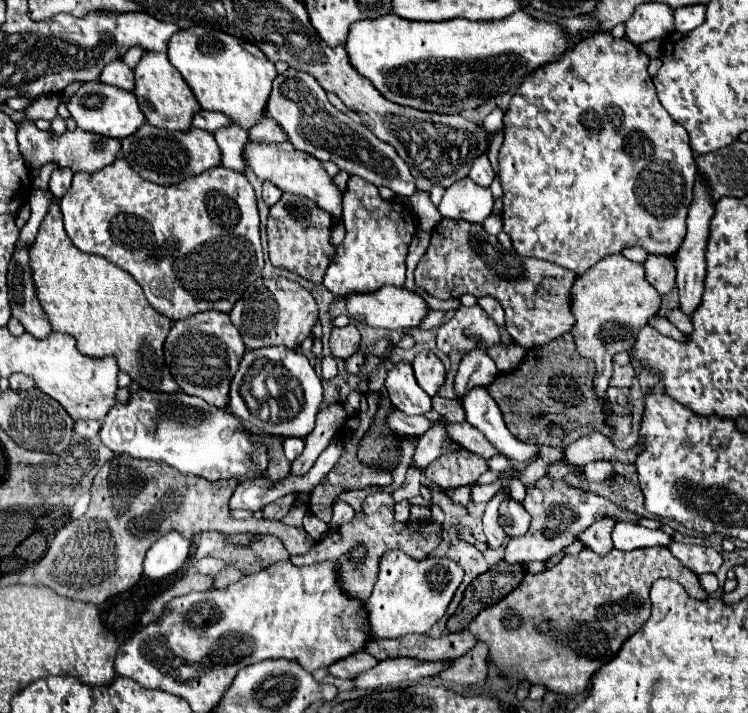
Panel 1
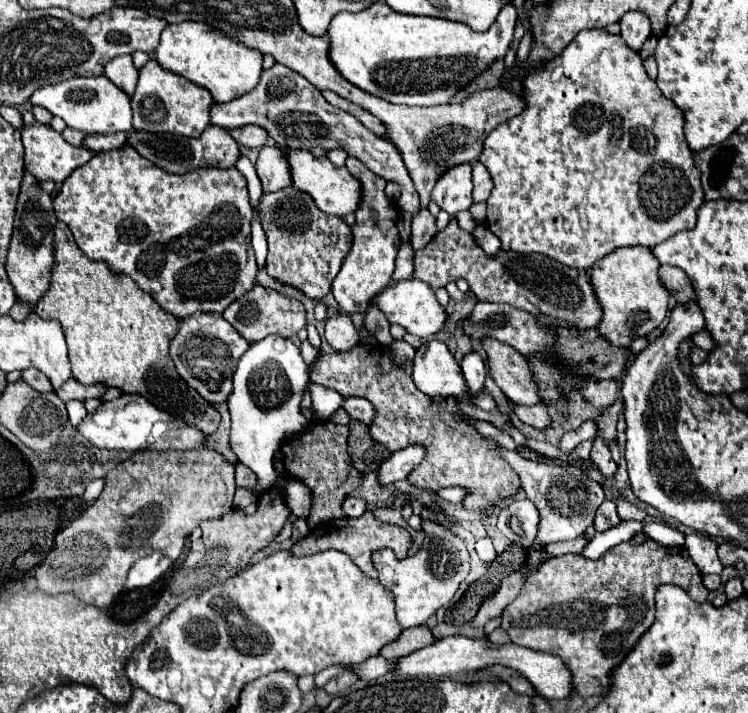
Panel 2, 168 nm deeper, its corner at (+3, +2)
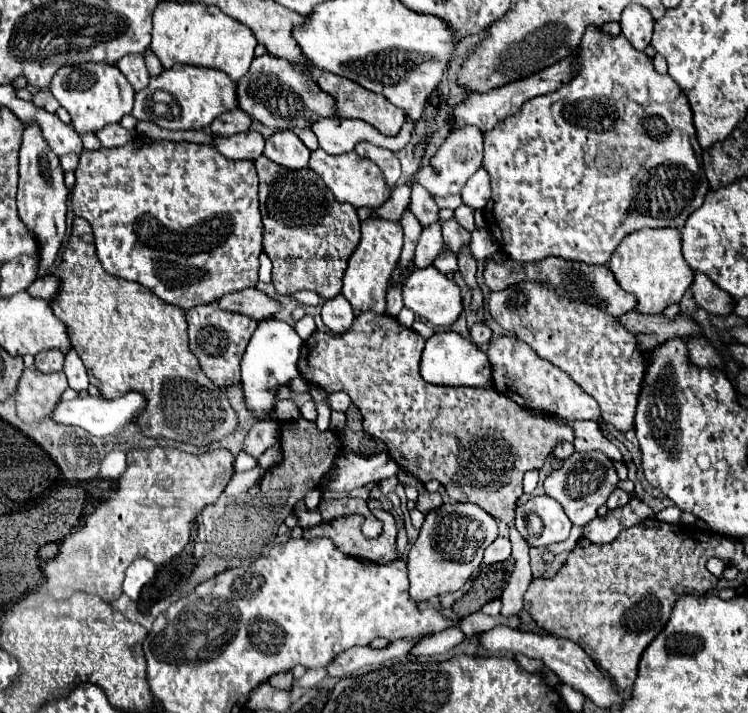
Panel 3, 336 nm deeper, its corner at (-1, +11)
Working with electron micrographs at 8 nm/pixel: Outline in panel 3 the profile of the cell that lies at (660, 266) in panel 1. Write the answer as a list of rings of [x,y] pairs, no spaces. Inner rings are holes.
[[[694,271],[694,281],[690,285],[694,301],[708,313],[714,315],[730,315],[730,295],[726,295],[718,285],[714,285],[708,277]]]

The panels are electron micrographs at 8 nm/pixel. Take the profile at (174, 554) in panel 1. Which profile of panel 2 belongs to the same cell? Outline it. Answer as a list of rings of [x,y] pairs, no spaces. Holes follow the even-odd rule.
[[[152,552],[144,558],[140,558],[128,572],[124,590],[134,590],[134,588],[146,588],[152,582],[156,582],[168,568],[170,568],[170,560],[160,554],[160,552]]]

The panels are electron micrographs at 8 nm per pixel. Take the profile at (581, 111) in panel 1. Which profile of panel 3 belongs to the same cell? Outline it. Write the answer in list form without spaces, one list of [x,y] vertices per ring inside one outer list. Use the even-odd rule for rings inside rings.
[[[590,25],[582,37],[582,43],[576,55],[578,55],[578,69],[576,69],[578,73],[566,85],[562,85],[554,93],[526,101],[518,113],[514,113],[512,117],[506,117],[506,121],[500,121],[490,133],[484,135],[484,169],[490,173],[490,179],[492,179],[492,199],[484,209],[486,227],[494,235],[502,251],[506,251],[516,261],[536,261],[548,255],[556,255],[562,259],[584,261],[590,265],[606,265],[612,251],[620,245],[620,241],[628,233],[634,233],[646,227],[682,229],[688,215],[702,205],[704,195],[710,189],[702,169],[702,149],[694,137],[690,105],[682,89],[678,89],[678,85],[674,85],[674,81],[668,75],[660,75],[654,69],[652,61],[646,57],[646,53],[636,51],[622,33],[608,35],[600,27]]]

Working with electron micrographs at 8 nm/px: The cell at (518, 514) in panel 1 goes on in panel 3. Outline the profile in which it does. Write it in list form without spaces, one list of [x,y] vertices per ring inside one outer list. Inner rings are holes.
[[[540,495],[530,497],[516,507],[516,529],[528,541],[528,545],[542,547],[568,539],[572,525],[566,513],[562,511],[562,505],[558,505],[558,501],[550,499],[548,495]],[[534,515],[540,517],[542,529],[532,527],[530,519]]]

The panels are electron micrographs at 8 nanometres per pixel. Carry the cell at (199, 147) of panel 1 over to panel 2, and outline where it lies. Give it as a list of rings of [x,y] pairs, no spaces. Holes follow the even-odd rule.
[[[208,126],[200,138],[186,138],[186,136],[174,136],[174,134],[150,134],[150,132],[128,132],[128,144],[138,150],[144,158],[152,160],[156,166],[182,174],[190,170],[198,170],[202,166],[216,166],[216,168],[234,168],[234,162],[238,162],[240,146],[238,142],[218,126]]]

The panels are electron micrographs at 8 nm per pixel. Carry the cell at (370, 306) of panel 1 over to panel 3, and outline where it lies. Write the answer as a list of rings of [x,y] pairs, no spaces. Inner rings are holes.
[[[434,265],[424,269],[414,269],[414,273],[402,285],[402,299],[404,307],[408,307],[410,311],[414,311],[416,317],[428,321],[434,327],[452,325],[462,311],[462,297],[458,285],[452,279],[448,279],[444,273],[440,273]]]

